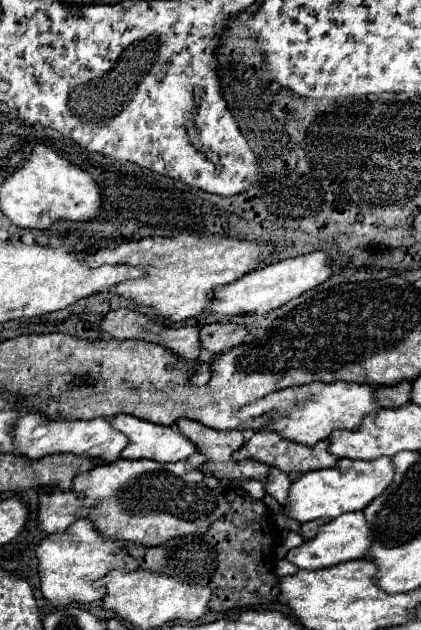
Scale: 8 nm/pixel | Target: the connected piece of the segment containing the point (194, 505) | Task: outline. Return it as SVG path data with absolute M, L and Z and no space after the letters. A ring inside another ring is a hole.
M197 453L195 457L177 463L159 463L153 459L139 459L139 461L117 459L113 463L95 465L91 471L77 475L69 491L53 489L51 493L43 493L39 497L39 527L47 533L59 533L65 531L77 519L91 519L103 537L109 535L109 539L131 541L149 547L161 545L173 537L201 535L209 531L211 523L227 515L231 507L229 501L225 499L225 487L221 485L221 481L201 471L203 463L205 457Z

